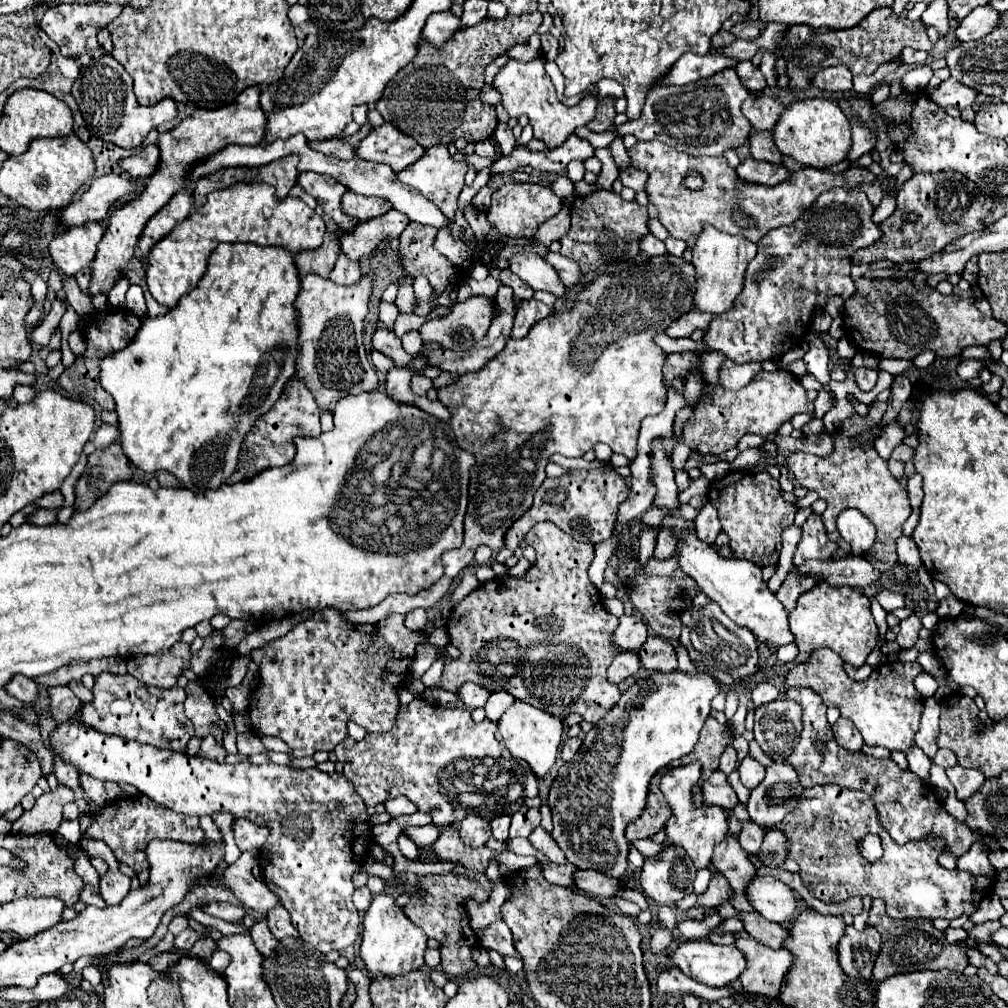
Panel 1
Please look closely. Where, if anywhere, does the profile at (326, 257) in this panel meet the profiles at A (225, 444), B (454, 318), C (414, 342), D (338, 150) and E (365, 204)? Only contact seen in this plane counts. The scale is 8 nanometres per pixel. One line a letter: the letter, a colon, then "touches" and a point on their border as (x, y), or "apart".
A: touches (295, 265)
B: apart
C: apart
D: apart
E: apart

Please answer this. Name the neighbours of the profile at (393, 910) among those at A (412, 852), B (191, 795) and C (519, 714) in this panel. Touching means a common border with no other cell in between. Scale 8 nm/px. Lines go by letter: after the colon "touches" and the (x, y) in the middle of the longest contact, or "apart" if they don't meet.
A: apart
B: touches (361, 929)
C: apart

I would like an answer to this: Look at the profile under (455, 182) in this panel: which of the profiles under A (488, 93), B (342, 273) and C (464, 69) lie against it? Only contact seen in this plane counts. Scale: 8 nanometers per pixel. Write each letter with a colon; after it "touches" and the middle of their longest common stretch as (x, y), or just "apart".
A: apart
B: apart
C: touches (435, 144)

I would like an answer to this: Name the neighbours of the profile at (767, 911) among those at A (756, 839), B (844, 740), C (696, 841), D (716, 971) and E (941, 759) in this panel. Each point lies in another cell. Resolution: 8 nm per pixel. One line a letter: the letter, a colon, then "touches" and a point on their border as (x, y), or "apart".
A: apart
B: apart
C: apart
D: apart
E: apart

